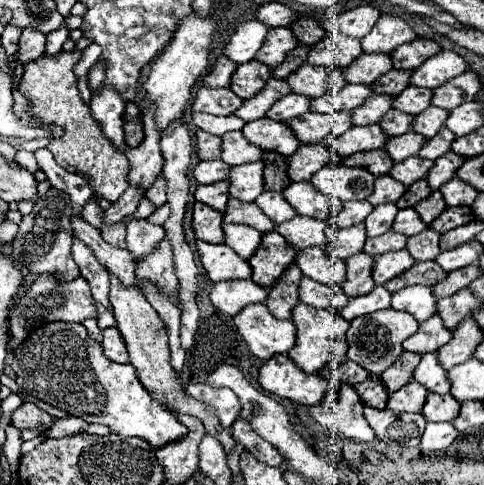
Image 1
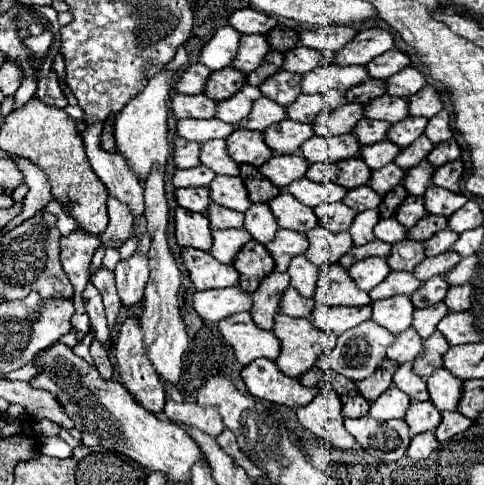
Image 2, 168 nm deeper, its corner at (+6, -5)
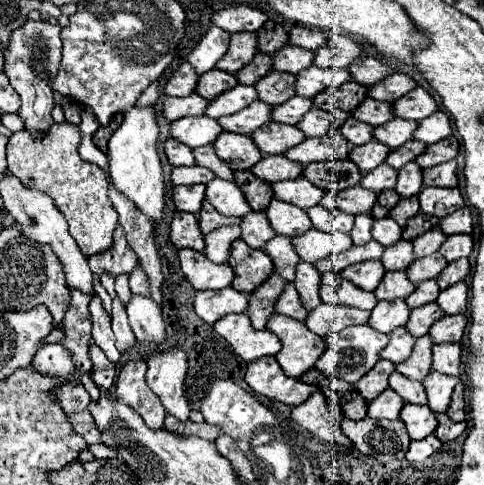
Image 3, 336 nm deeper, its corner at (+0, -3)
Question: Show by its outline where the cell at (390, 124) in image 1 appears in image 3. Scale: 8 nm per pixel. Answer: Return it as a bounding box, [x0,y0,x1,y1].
[340,117,372,145]

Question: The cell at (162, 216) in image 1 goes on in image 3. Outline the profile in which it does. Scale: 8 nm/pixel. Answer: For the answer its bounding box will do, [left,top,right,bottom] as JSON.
[115,274,131,306]

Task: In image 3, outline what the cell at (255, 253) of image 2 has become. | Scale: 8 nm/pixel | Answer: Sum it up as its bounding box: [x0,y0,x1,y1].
[228,239,274,293]

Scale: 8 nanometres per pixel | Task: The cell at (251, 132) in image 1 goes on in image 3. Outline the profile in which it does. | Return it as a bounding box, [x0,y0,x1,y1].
[212,133,262,171]

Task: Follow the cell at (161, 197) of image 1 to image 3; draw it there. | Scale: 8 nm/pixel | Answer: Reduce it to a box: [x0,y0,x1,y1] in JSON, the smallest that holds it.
[130,267,148,297]

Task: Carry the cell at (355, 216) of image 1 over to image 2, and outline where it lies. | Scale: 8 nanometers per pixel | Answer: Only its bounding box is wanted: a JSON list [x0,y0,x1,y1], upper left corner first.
[316,203,358,233]

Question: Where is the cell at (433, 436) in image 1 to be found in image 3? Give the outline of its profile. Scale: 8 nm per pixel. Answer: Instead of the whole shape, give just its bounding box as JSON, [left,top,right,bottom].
[406,435,442,463]

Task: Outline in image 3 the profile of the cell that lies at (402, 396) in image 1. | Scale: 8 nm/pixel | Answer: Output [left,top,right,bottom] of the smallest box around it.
[368,389,404,419]

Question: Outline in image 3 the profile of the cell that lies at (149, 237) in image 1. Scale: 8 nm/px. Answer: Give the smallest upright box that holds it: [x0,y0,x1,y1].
[126,297,166,347]

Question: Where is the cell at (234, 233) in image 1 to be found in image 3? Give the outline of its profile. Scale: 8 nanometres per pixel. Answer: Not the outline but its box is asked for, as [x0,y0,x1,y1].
[204,225,240,263]

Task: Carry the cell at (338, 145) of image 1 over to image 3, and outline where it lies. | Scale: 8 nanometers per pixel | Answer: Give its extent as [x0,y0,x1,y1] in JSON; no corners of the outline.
[284,135,348,165]

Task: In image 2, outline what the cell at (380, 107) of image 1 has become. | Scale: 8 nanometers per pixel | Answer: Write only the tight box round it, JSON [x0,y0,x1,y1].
[314,103,366,137]

